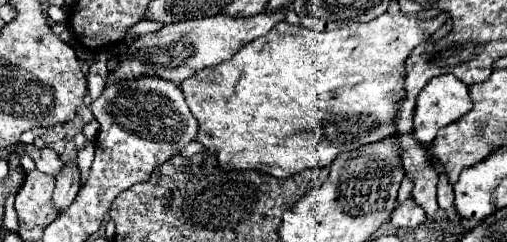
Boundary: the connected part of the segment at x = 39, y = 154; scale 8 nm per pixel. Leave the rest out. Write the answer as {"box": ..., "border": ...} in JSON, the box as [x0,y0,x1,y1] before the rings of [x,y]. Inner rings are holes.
{"box":[25,144,63,176],"border":[[[33,144],[25,146],[25,150],[29,152],[29,156],[35,160],[37,164],[37,170],[43,172],[43,174],[51,174],[51,176],[57,176],[61,170],[63,170],[63,162],[61,158],[51,150],[51,148],[35,148]]]}

